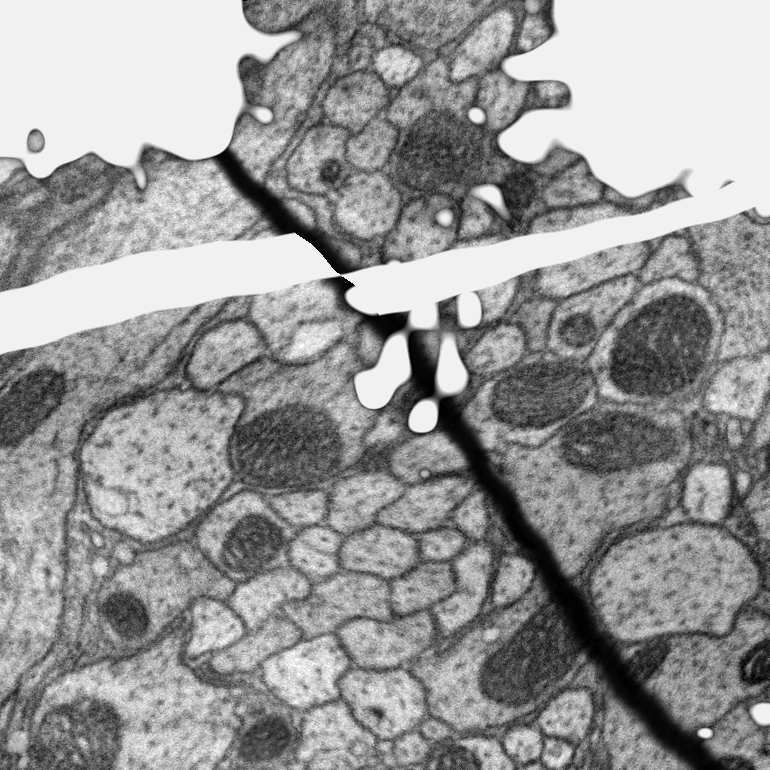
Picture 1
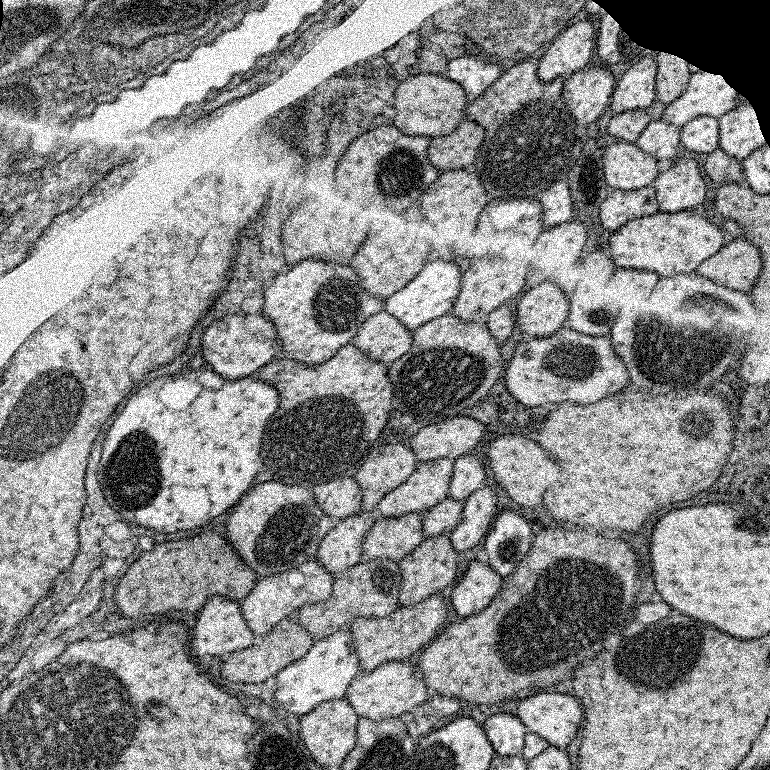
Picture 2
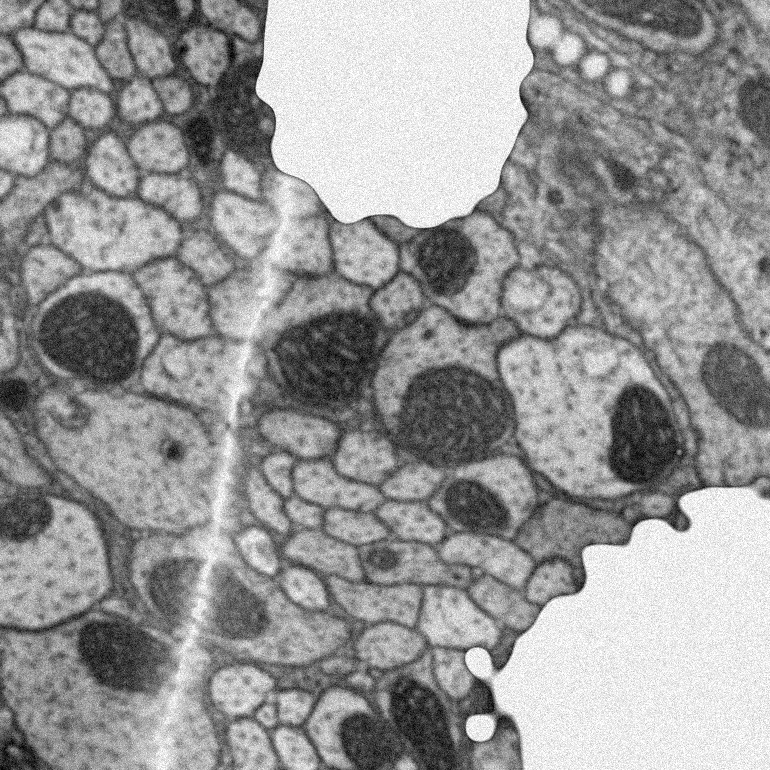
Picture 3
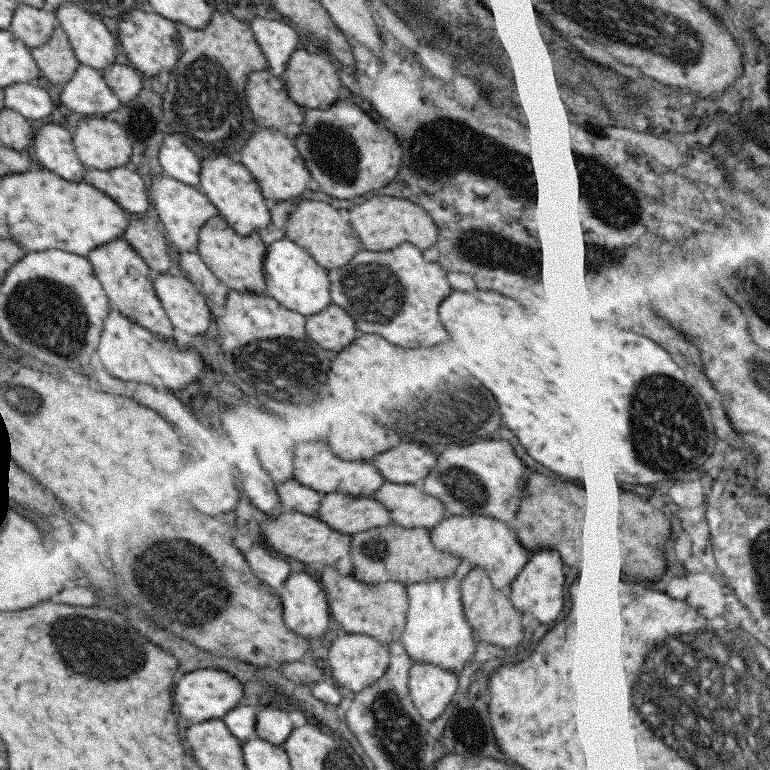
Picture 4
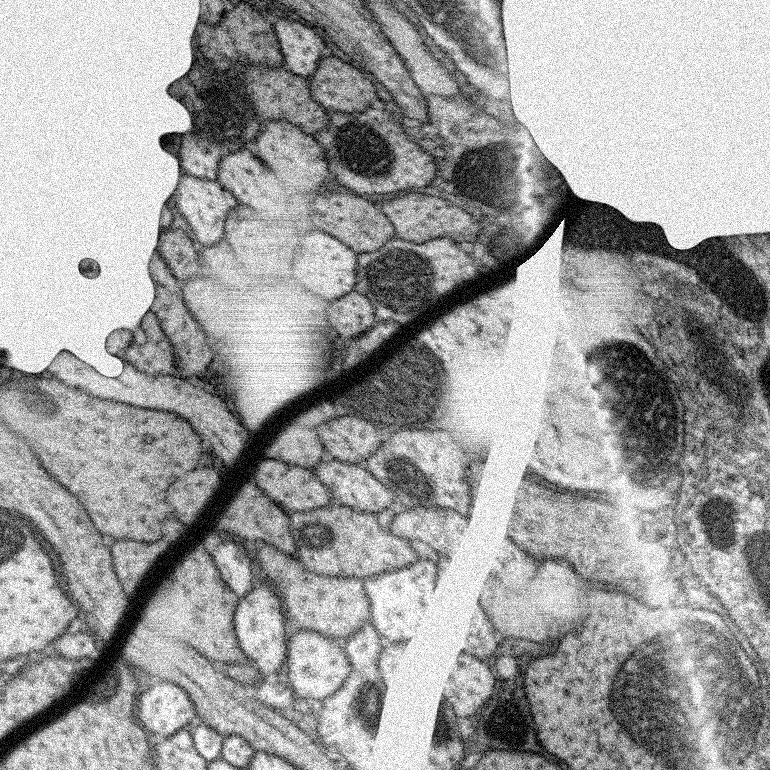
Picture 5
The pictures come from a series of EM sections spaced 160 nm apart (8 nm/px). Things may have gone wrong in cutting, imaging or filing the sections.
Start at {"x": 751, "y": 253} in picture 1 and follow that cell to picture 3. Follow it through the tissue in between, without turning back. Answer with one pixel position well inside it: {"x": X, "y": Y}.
{"x": 28, "y": 199}

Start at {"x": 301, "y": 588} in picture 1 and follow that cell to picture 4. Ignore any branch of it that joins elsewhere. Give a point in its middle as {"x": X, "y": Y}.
{"x": 482, "y": 540}

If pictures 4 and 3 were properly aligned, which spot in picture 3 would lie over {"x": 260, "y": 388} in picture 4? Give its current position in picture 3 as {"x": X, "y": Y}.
{"x": 291, "y": 373}

